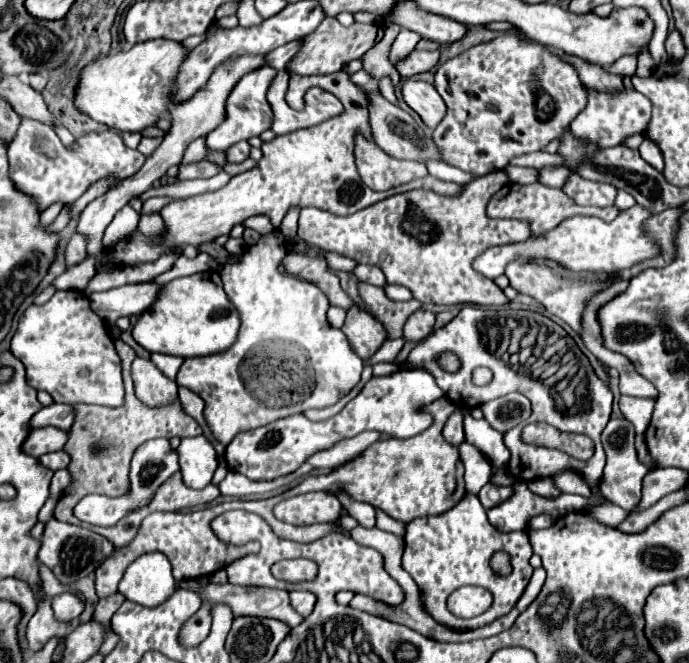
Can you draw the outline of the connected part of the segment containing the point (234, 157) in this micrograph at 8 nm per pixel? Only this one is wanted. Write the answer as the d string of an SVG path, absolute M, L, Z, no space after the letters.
M238 142L238 144L234 144L234 146L230 146L226 150L228 162L242 162L242 160L246 160L248 152L250 152L250 144L248 142Z

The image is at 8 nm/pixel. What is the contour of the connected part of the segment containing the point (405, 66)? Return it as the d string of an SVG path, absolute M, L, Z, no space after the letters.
M414 50L408 60L400 62L396 66L396 70L400 72L402 78L406 76L412 76L412 74L420 74L420 72L430 72L432 68L438 66L438 60L440 60L440 50L434 50L434 52L420 52L420 50Z

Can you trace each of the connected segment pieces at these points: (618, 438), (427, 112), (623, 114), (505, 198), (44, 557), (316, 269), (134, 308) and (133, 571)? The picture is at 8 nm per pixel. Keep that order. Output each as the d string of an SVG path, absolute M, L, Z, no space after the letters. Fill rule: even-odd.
M626 418L608 422L608 426L602 432L602 444L606 451L606 465L599 484L600 492L605 499L624 508L628 514L632 514L642 498L642 478L644 478L644 472L648 472L644 464L648 466L656 466L656 464L652 464L652 456L648 456L648 446L644 444L642 436L638 436L638 446L634 450L634 426L626 422ZM636 452L638 452L638 458L636 458Z
M404 80L402 82L402 98L430 128L436 128L446 114L444 100L436 92L436 88L428 82Z
M588 90L588 104L586 108L572 120L572 132L578 138L586 138L592 142L598 142L600 148L610 148L618 146L624 142L626 136L630 134L642 134L646 130L646 124L650 122L650 110L652 104L646 96L642 96L636 90L622 90L620 94L604 94L604 92L594 92Z
M508 182L492 200L488 202L486 212L494 218L510 218L510 220L524 220L532 228L532 236L542 236L544 232L556 228L560 220L574 216L574 214L584 214L584 216L598 216L606 222L612 222L618 216L618 208L608 206L608 208L588 208L588 206L578 206L574 204L562 190L558 188L548 188L542 184L512 184Z
M52 518L44 528L42 548L38 552L38 560L44 562L54 572L54 576L62 584L68 586L84 576L88 576L90 572L94 572L100 566L100 562L104 560L104 556L110 554L112 550L114 550L114 546L104 536L100 536L92 530L84 530L80 526L72 526L72 524L66 524L66 522Z
M288 252L282 260L282 266L288 274L300 276L312 284L316 284L322 292L326 292L330 304L338 304L340 308L352 308L352 298L342 290L338 276L330 274L330 266L324 256L308 256L302 252Z
M144 282L144 284L128 284L114 290L98 292L90 296L92 310L106 324L114 326L114 320L120 316L132 316L132 314L138 316L140 312L144 312L156 300L158 290L160 286Z
M150 552L134 560L118 586L118 592L122 592L126 600L150 608L168 600L174 590L176 580L172 576L170 562L160 552Z

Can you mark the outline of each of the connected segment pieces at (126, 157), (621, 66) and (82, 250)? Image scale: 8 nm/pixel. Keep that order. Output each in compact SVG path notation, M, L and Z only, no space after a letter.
M22 118L18 134L8 146L10 180L16 184L18 192L26 192L26 196L36 200L40 212L56 202L64 206L76 202L92 184L104 178L114 178L110 186L114 188L114 184L120 184L128 176L134 176L142 168L144 160L144 154L126 148L120 134L112 130L90 132L76 138L72 146L64 146L50 126L30 118Z
M624 56L616 64L608 68L608 72L616 72L622 78L632 78L636 72L636 58L634 56Z
M74 234L70 238L70 242L64 248L64 258L66 258L66 266L74 266L74 264L78 264L86 258L86 240L84 240L84 236Z

